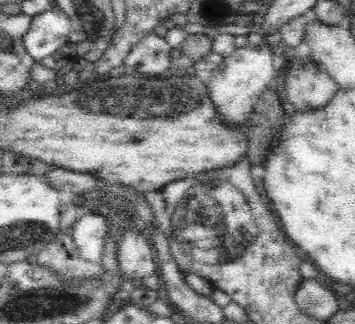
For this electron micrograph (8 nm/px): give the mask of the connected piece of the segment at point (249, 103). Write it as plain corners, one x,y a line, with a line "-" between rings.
255,33
247,36
249,39
245,46
237,48
227,59
224,59
221,65
211,73
211,79
206,86
218,116
230,125
250,117
262,93
267,88
273,87
277,77
273,65
272,47
267,44
265,37

